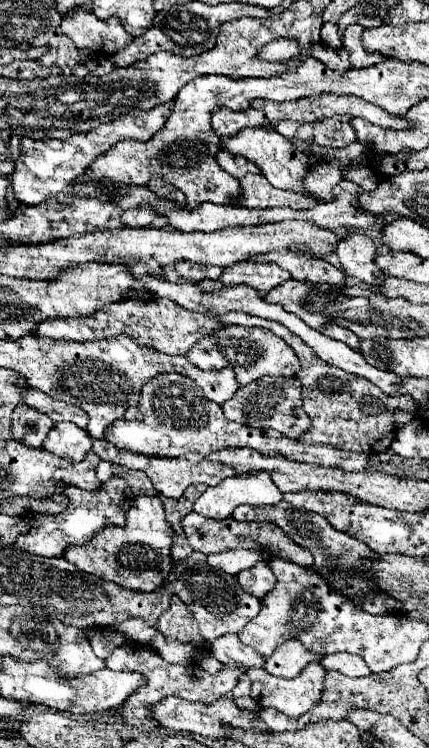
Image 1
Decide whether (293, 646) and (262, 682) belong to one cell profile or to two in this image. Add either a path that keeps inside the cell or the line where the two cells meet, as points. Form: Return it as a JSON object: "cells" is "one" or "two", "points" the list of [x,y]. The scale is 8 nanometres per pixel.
{"cells":"two","points":[[262,668],[269,675],[292,679],[308,664],[320,662]]}

